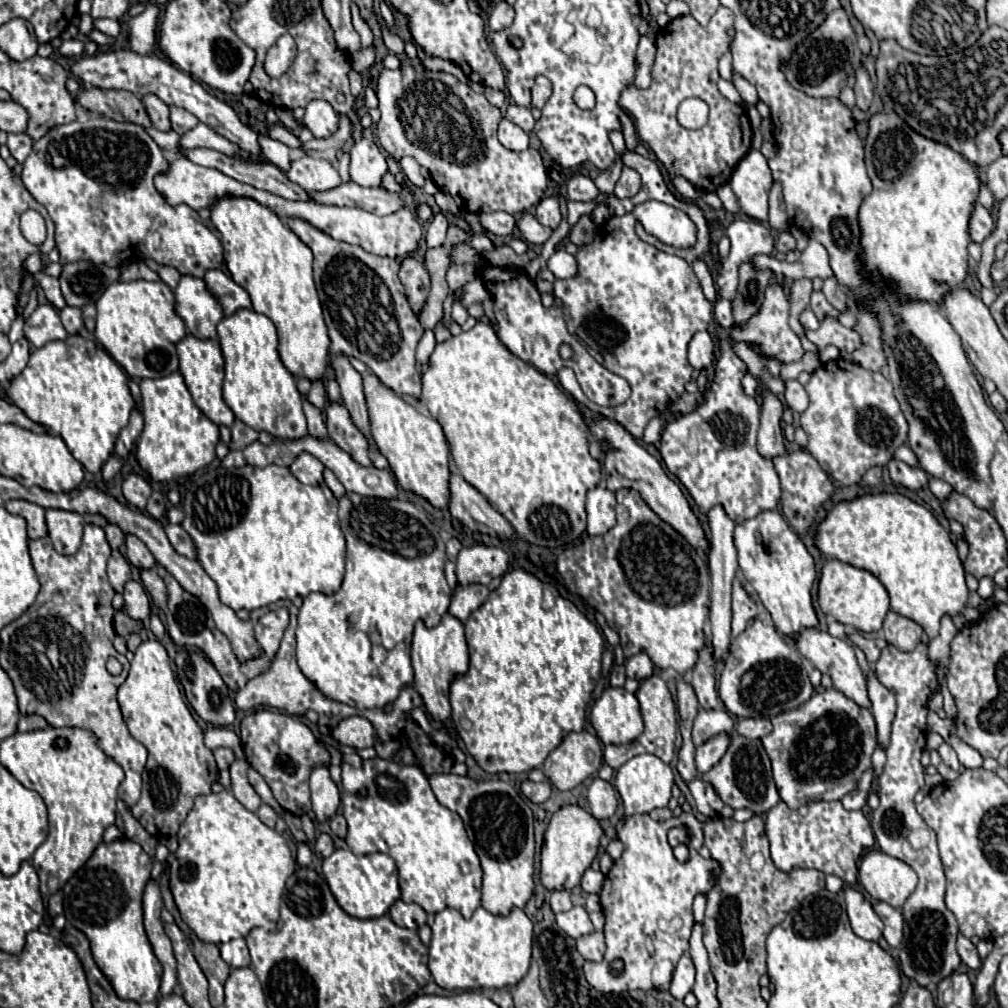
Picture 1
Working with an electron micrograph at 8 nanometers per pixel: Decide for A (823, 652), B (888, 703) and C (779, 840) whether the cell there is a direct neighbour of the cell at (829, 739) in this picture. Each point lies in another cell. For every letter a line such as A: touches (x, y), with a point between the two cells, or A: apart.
A: touches (850, 698)
B: touches (875, 725)
C: touches (807, 802)

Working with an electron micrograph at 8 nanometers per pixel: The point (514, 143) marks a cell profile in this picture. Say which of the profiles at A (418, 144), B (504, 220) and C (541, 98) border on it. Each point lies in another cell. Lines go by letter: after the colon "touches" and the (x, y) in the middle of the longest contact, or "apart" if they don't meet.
A: touches (502, 144)
B: apart
C: apart

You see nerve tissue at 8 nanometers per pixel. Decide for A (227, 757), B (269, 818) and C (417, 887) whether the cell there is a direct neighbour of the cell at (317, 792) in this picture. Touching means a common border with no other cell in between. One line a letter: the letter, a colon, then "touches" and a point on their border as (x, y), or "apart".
A: apart
B: apart
C: touches (339, 798)

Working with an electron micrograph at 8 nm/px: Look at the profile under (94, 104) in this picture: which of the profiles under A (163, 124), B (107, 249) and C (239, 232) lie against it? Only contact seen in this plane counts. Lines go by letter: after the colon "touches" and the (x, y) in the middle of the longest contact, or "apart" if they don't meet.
A: touches (146, 111)
B: touches (125, 121)
C: apart

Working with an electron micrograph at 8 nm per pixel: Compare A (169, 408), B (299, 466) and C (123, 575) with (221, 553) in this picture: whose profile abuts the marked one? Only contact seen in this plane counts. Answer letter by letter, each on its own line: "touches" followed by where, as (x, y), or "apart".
A: touches (201, 469)
B: touches (300, 480)
C: apart

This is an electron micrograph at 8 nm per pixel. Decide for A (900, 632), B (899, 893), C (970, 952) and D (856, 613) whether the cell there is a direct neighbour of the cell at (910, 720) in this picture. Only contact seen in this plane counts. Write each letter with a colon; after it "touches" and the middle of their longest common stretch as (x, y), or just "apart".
A: touches (905, 650)
B: touches (908, 866)
C: touches (956, 949)
D: apart

